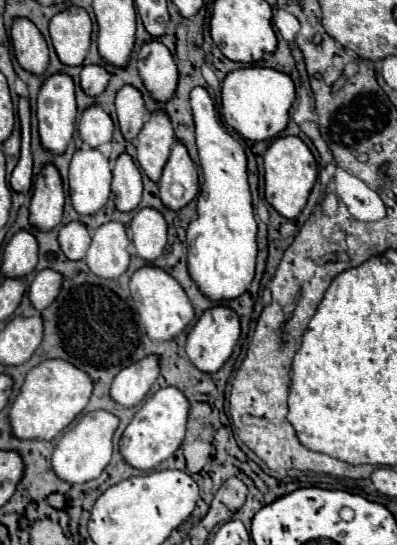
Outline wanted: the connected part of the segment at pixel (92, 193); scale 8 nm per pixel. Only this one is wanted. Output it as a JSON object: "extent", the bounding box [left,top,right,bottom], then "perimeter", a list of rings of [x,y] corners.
{"extent":[69,148,111,216],"perimeter":[[[93,148],[75,152],[69,166],[69,196],[81,216],[97,214],[109,200],[111,164]]]}

